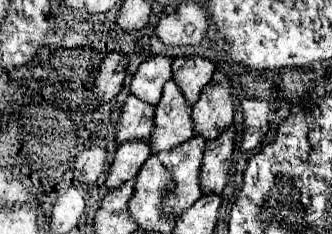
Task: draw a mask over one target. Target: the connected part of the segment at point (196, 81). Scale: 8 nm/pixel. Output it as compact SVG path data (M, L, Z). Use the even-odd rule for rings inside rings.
M177 56L173 60L173 80L181 86L189 104L197 102L203 86L209 84L215 72L215 62L201 56Z

